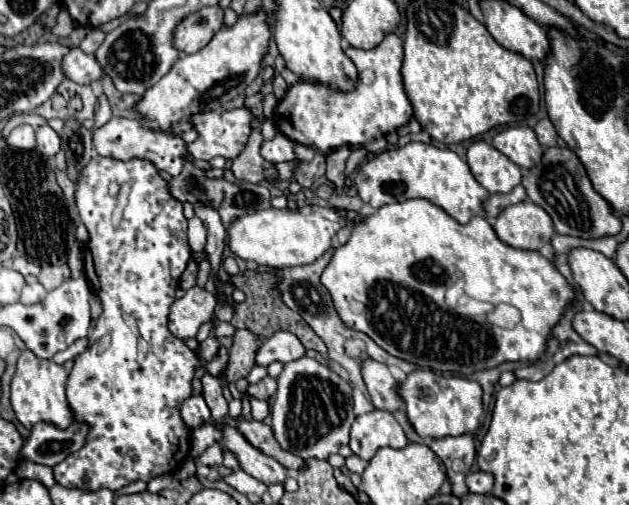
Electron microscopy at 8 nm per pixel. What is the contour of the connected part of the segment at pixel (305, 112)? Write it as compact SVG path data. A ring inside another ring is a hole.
M387 33L385 39L369 51L351 49L345 45L345 53L359 71L359 83L353 91L331 91L325 85L299 81L289 87L287 95L275 109L277 129L285 137L313 147L319 153L331 153L343 145L369 143L373 139L385 137L387 133L397 131L409 123L413 117L413 107L405 95L401 79L403 41L399 35Z

